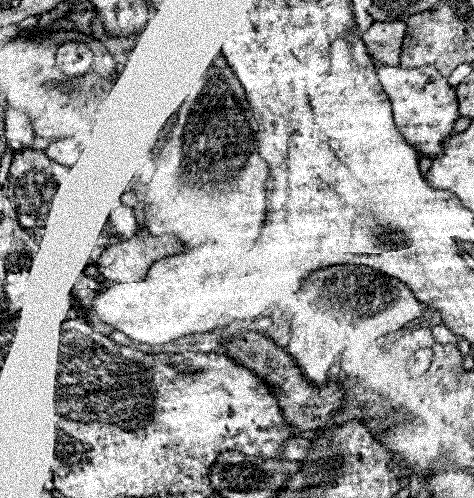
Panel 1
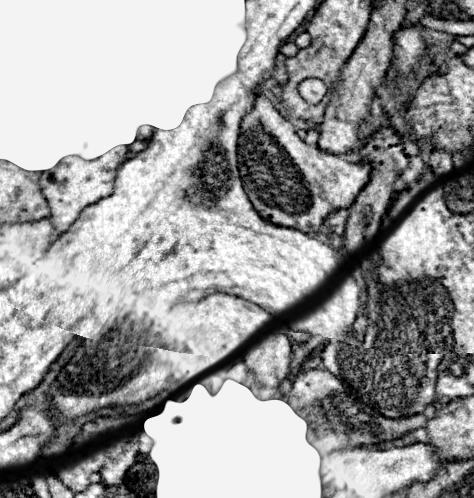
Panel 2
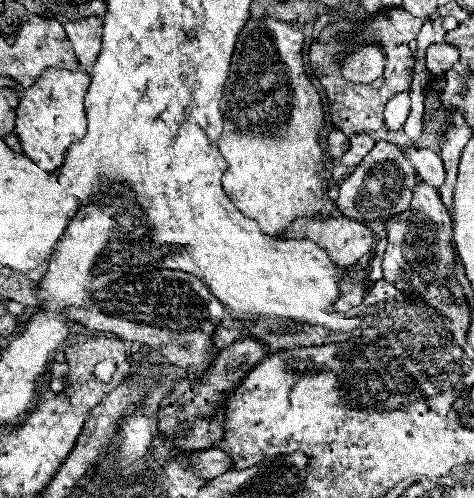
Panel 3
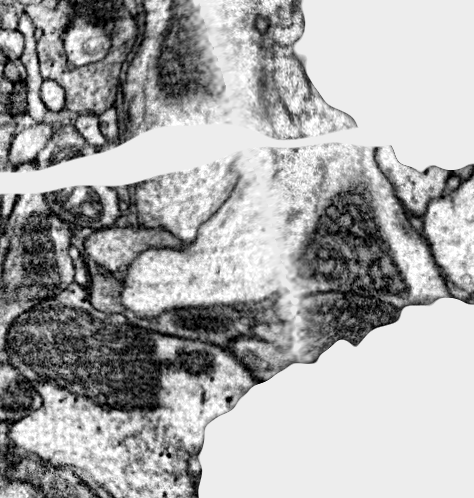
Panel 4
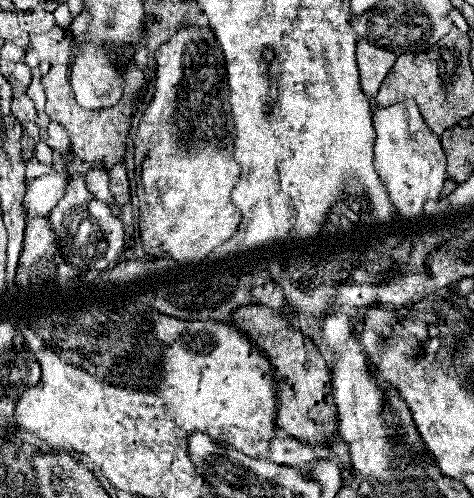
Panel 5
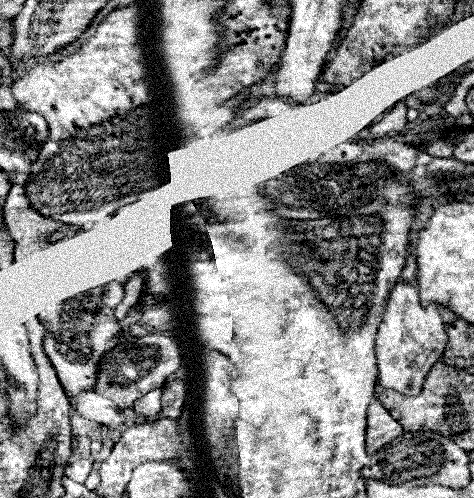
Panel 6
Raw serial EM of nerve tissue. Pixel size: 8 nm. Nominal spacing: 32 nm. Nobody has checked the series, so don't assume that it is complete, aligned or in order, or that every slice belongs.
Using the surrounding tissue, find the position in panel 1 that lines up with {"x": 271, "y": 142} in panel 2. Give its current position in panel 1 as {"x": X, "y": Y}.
{"x": 384, "y": 307}

